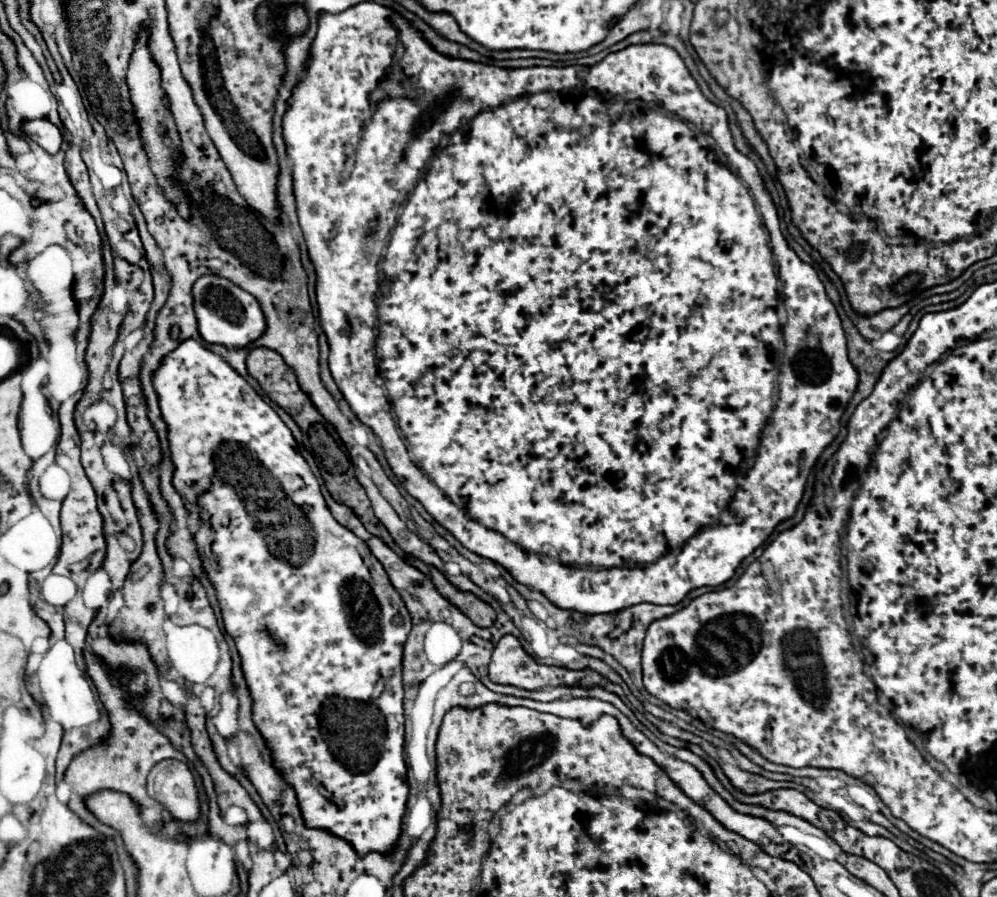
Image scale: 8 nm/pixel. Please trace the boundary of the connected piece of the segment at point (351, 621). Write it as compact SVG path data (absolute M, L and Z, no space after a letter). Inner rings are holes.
M185 340L179 344L175 352L171 352L163 360L163 366L155 372L153 384L159 394L161 414L169 426L169 446L175 462L175 476L173 476L175 488L193 488L197 480L213 478L211 490L203 496L203 510L211 514L211 528L215 530L215 540L209 548L203 548L203 544L199 544L199 552L203 556L203 562L207 564L207 574L211 576L211 582L217 588L225 630L235 640L237 650L241 654L243 674L253 698L253 720L259 732L263 734L263 738L267 740L267 746L275 760L275 768L279 768L287 784L295 788L299 808L303 812L303 820L307 826L329 830L331 834L347 840L357 850L359 856L365 856L367 852L389 854L401 834L401 820L409 796L407 766L403 760L405 716L403 716L401 658L403 658L403 646L407 634L411 632L411 616L407 612L405 602L389 582L385 568L371 554L369 546L361 538L357 538L349 528L341 526L333 518L321 494L321 486L315 474L311 472L309 464L295 448L297 442L291 430L283 424L277 412L249 386L249 382L243 376L239 376L221 356L213 354L197 340ZM223 516L229 516L227 524L223 524Z

